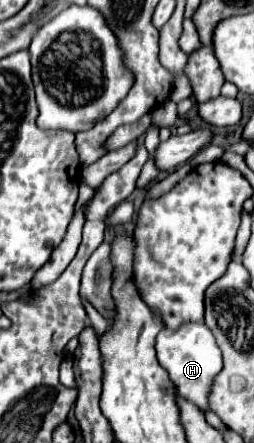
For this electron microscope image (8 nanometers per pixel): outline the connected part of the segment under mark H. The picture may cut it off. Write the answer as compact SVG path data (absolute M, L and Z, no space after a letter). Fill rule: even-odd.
M189 323L181 329L163 329L157 335L155 341L157 361L159 365L169 373L169 379L173 381L177 395L195 403L201 411L209 409L209 393L211 385L215 381L215 375L223 369L221 351L215 345L215 339L205 323Z

